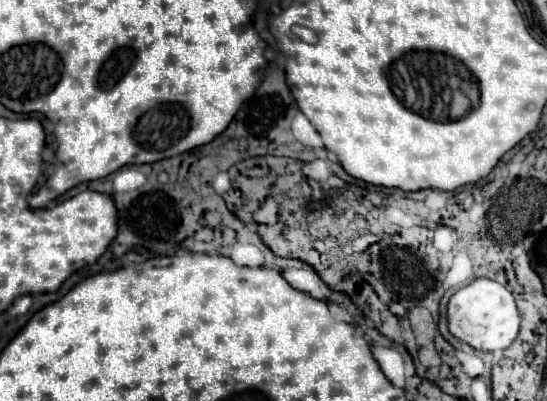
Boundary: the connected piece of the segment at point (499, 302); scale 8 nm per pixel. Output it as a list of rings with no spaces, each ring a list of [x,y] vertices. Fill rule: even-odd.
[[[486,277],[474,279],[470,285],[458,289],[448,301],[446,317],[448,331],[478,351],[506,349],[516,339],[520,327],[520,315],[512,293],[504,285]]]

